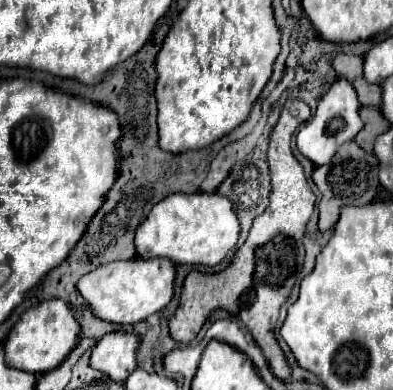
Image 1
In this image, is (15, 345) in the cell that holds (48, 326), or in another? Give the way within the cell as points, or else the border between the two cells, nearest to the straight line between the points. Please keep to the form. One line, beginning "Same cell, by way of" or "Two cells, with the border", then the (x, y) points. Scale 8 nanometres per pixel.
Same cell, by way of (42, 337)

